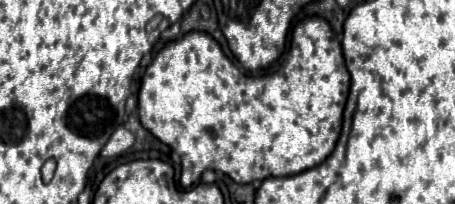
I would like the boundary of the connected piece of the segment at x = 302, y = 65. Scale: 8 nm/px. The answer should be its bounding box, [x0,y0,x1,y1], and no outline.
[138,16,350,188]

